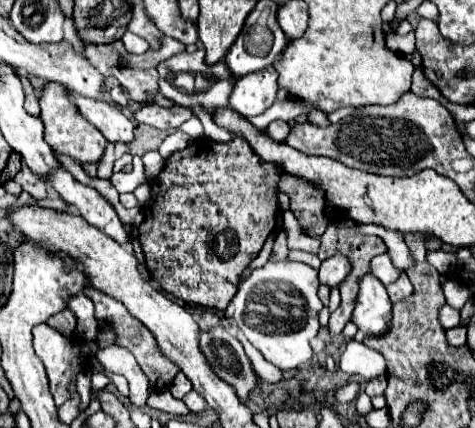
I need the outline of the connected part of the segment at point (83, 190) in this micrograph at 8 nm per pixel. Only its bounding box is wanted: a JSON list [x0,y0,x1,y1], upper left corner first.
[47,169,129,245]

